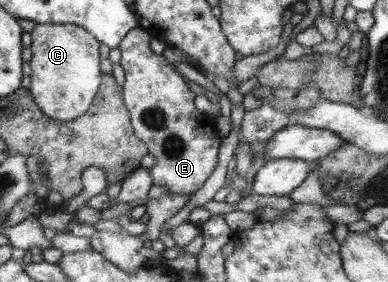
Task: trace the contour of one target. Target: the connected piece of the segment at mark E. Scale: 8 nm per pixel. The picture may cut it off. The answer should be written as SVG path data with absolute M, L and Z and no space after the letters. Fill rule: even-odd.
M135 27L126 33L118 44L120 49L120 66L124 72L124 82L121 85L124 94L124 103L128 108L129 121L138 138L146 142L150 156L155 158L155 163L149 169L152 185L164 187L170 194L190 194L202 186L216 164L218 152L218 134L214 130L214 122L204 113L198 112L194 106L194 92L188 90L184 80L166 64L162 55L156 56L150 50L149 44L152 36L142 28Z

